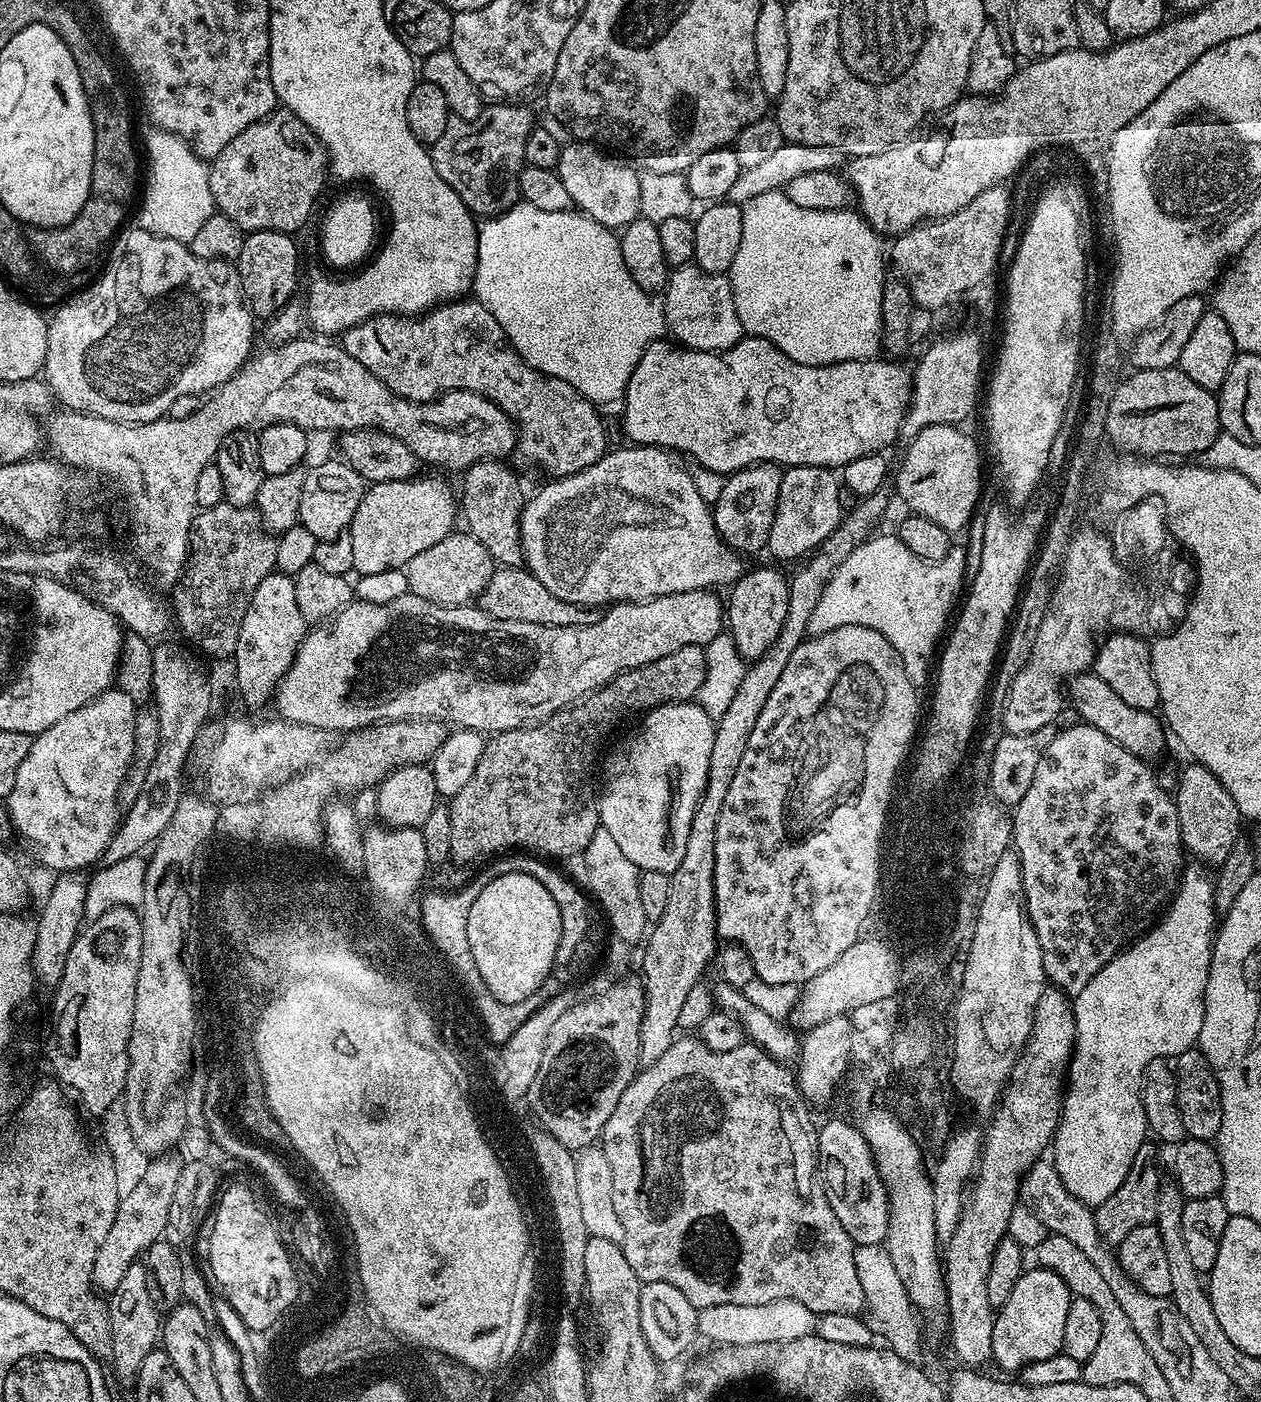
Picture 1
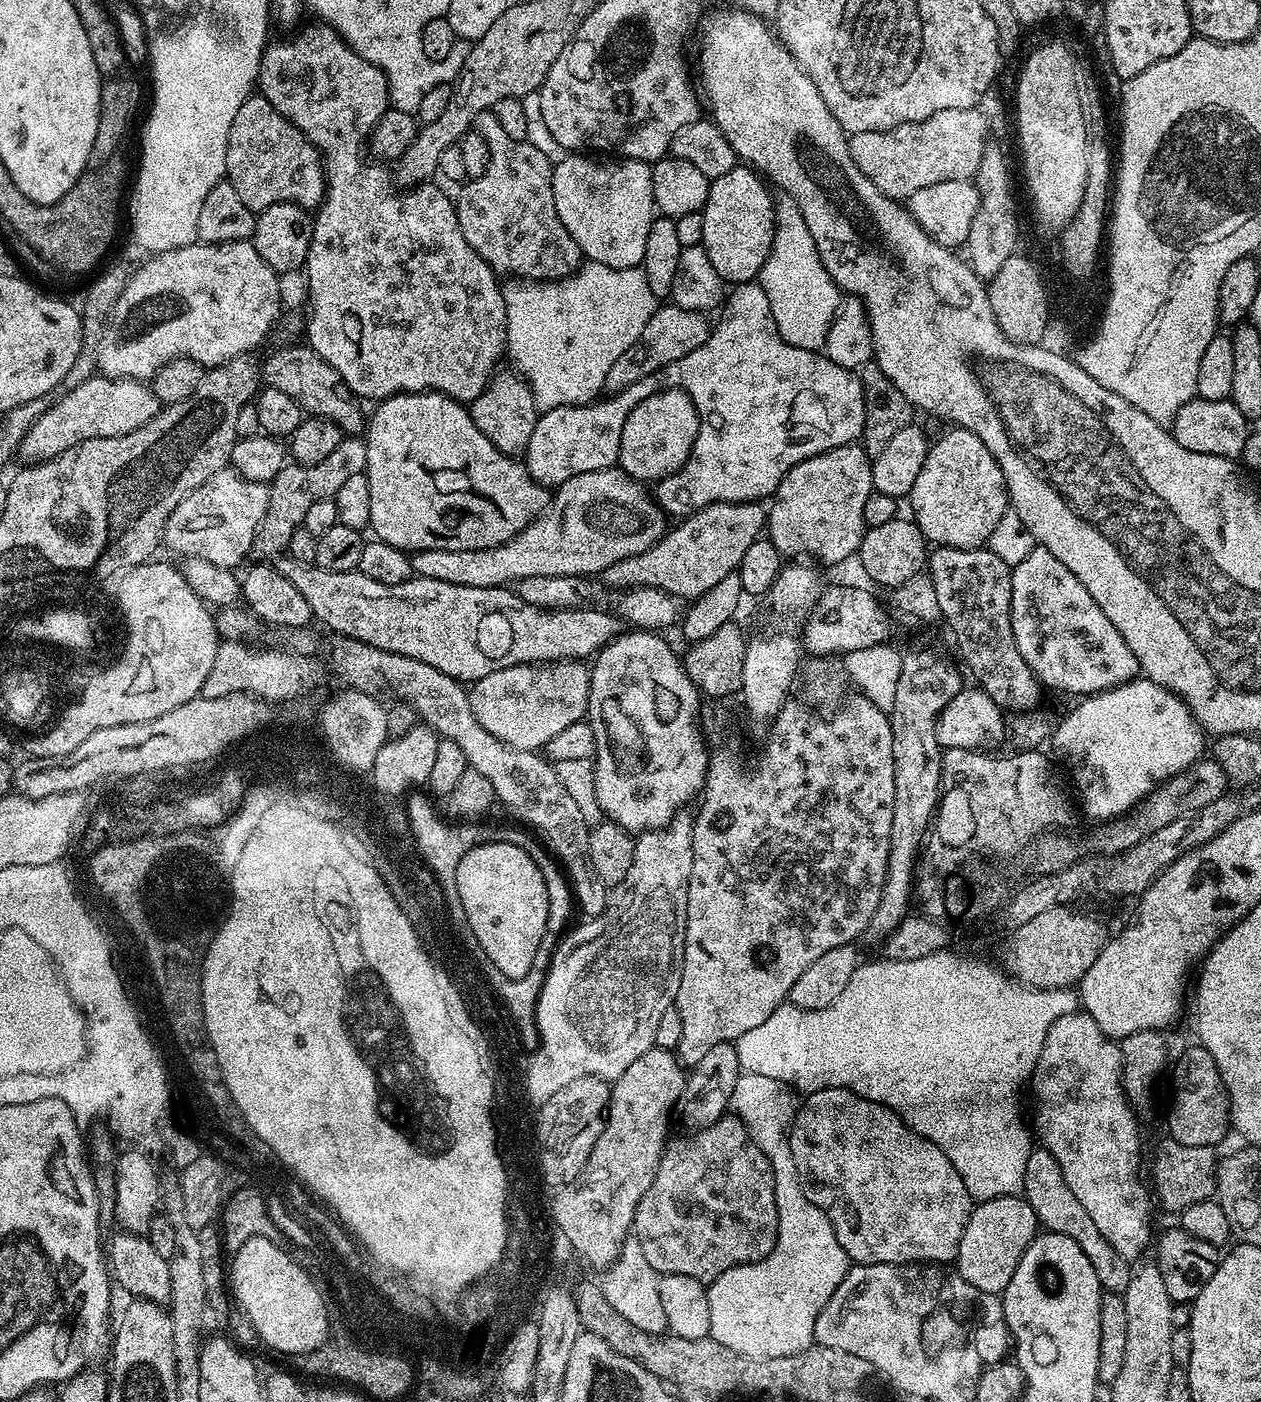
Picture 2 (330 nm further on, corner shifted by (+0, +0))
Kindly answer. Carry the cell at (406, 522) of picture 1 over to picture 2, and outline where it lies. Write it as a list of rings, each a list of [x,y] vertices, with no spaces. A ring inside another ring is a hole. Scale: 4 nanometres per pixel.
[[[401,392],[398,396],[389,396],[375,405],[376,413],[371,413],[366,424],[366,475],[370,482],[370,532],[382,542],[390,542],[390,546],[401,548],[403,552],[413,554],[426,550],[482,550],[504,544],[515,538],[535,516],[539,516],[548,507],[549,489],[538,483],[529,474],[519,459],[502,454],[478,426],[474,426],[471,411],[461,401],[451,400],[441,392]]]

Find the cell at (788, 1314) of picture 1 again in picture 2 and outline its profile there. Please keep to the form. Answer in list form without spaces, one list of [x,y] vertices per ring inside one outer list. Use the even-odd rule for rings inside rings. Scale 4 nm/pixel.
[[[741,1071],[730,1105],[736,1119],[744,1123],[748,1135],[772,1164],[778,1210],[776,1245],[770,1254],[753,1264],[734,1266],[707,1285],[709,1336],[749,1360],[782,1358],[813,1347],[818,1316],[850,1267],[830,1218],[806,1198],[796,1173],[794,1154],[790,1154],[788,1145],[790,1125],[798,1107],[795,1098],[788,1085],[763,1074]]]

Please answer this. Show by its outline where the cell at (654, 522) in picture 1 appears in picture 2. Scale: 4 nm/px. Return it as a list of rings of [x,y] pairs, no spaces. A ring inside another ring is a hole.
[[[619,467],[603,468],[597,472],[587,472],[586,474],[578,474],[574,478],[570,478],[564,484],[559,485],[551,493],[548,501],[548,507],[535,516],[521,532],[518,532],[514,539],[507,540],[504,544],[499,544],[493,548],[483,548],[482,550],[426,550],[413,553],[411,555],[412,571],[415,575],[436,578],[438,581],[452,582],[455,585],[462,586],[482,586],[483,588],[503,588],[511,585],[513,582],[519,582],[530,578],[531,576],[586,576],[589,578],[595,577],[597,574],[602,574],[606,570],[606,566],[614,566],[614,562],[622,562],[622,558],[630,558],[634,554],[642,554],[642,550],[650,550],[650,546],[654,546],[654,542],[658,542],[664,537],[666,531],[666,513],[655,499],[650,495],[649,489],[645,487],[639,480],[634,480],[621,471]]]

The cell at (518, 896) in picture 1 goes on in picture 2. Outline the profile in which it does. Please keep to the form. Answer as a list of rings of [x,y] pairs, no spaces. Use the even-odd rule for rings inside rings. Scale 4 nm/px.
[[[492,840],[489,844],[476,844],[474,850],[470,850],[462,862],[458,862],[456,876],[462,910],[465,911],[470,930],[478,938],[490,961],[502,974],[506,974],[506,978],[522,978],[522,974],[530,974],[530,966],[538,963],[539,956],[536,955],[548,931],[546,882],[542,878],[542,870],[534,866],[534,858],[530,858],[522,846],[510,846],[510,842]]]

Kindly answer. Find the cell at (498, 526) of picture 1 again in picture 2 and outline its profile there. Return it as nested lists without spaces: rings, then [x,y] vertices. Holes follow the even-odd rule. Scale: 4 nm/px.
[[[497,371],[496,375],[489,379],[487,386],[478,394],[476,400],[471,401],[470,411],[474,418],[474,426],[502,450],[502,454],[513,458],[523,457],[528,448],[530,434],[534,434],[538,409],[530,386],[523,376],[515,371]]]

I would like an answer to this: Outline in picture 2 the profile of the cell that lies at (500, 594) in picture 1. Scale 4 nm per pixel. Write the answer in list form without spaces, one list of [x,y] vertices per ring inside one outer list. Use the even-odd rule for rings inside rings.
[[[763,503],[711,504],[697,508],[683,517],[677,528],[669,527],[664,537],[650,550],[622,558],[614,566],[606,566],[602,580],[608,588],[635,590],[637,588],[657,588],[676,597],[681,602],[697,600],[705,596],[722,578],[739,569],[742,557],[755,540],[761,539],[766,528],[766,508]]]

